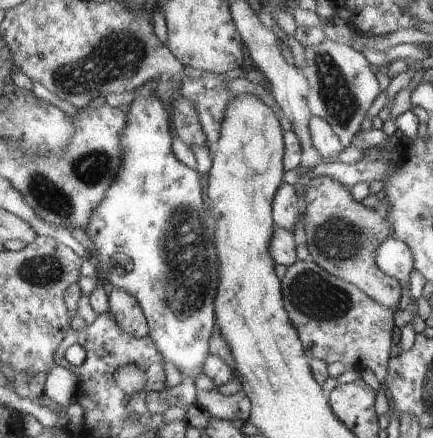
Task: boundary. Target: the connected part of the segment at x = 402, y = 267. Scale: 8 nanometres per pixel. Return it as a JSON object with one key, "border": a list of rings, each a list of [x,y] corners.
{"border":[[[391,237],[378,249],[378,266],[384,274],[398,279],[405,290],[409,288],[409,276],[414,270],[414,255],[411,246]]]}

